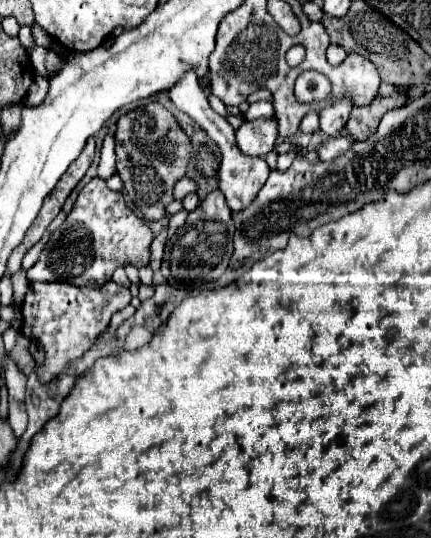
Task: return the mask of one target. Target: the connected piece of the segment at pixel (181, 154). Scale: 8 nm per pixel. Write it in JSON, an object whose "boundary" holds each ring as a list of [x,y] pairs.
{"boundary":[[[158,101],[124,113],[118,119],[116,137],[116,173],[120,175],[128,197],[146,221],[166,217],[166,205],[174,201],[174,185],[186,175],[188,161],[194,155],[190,137],[176,117]]]}

